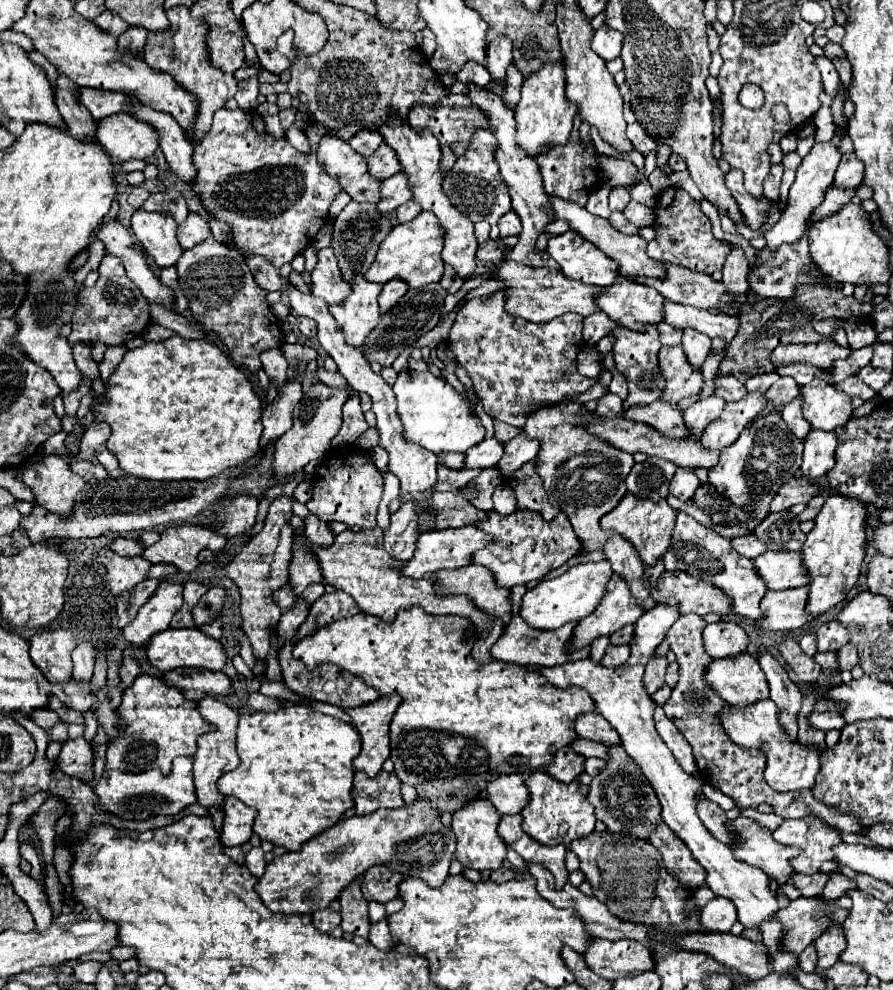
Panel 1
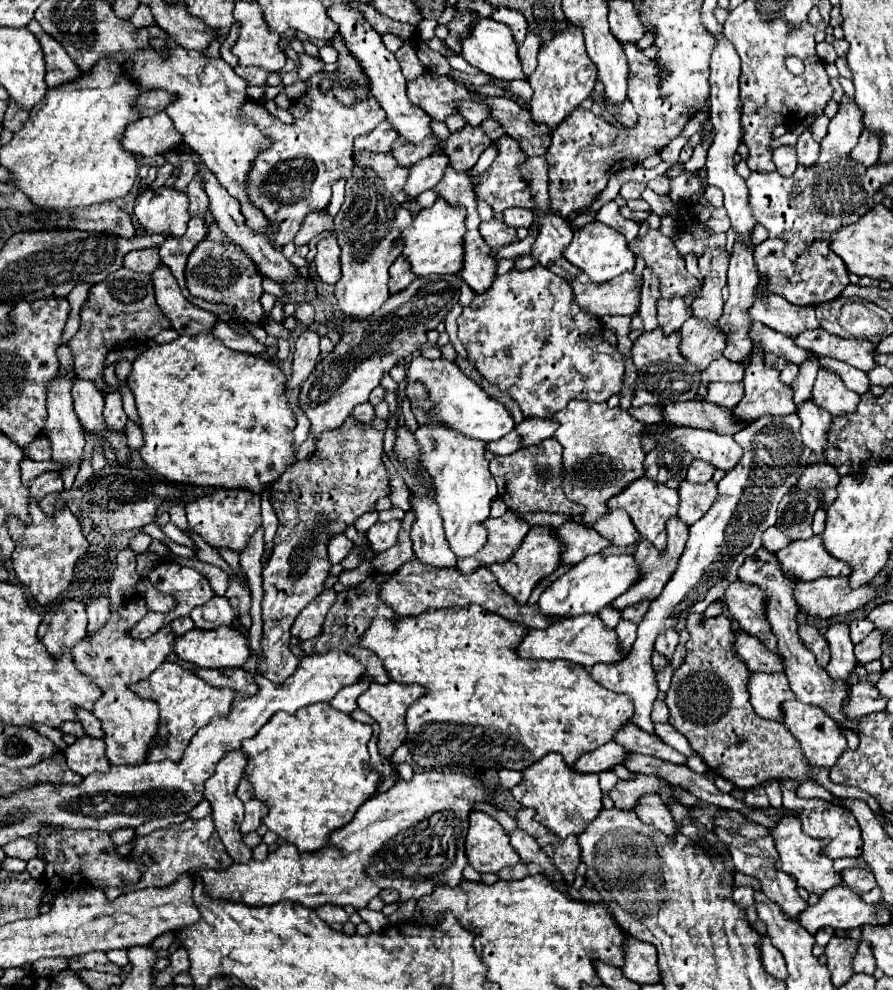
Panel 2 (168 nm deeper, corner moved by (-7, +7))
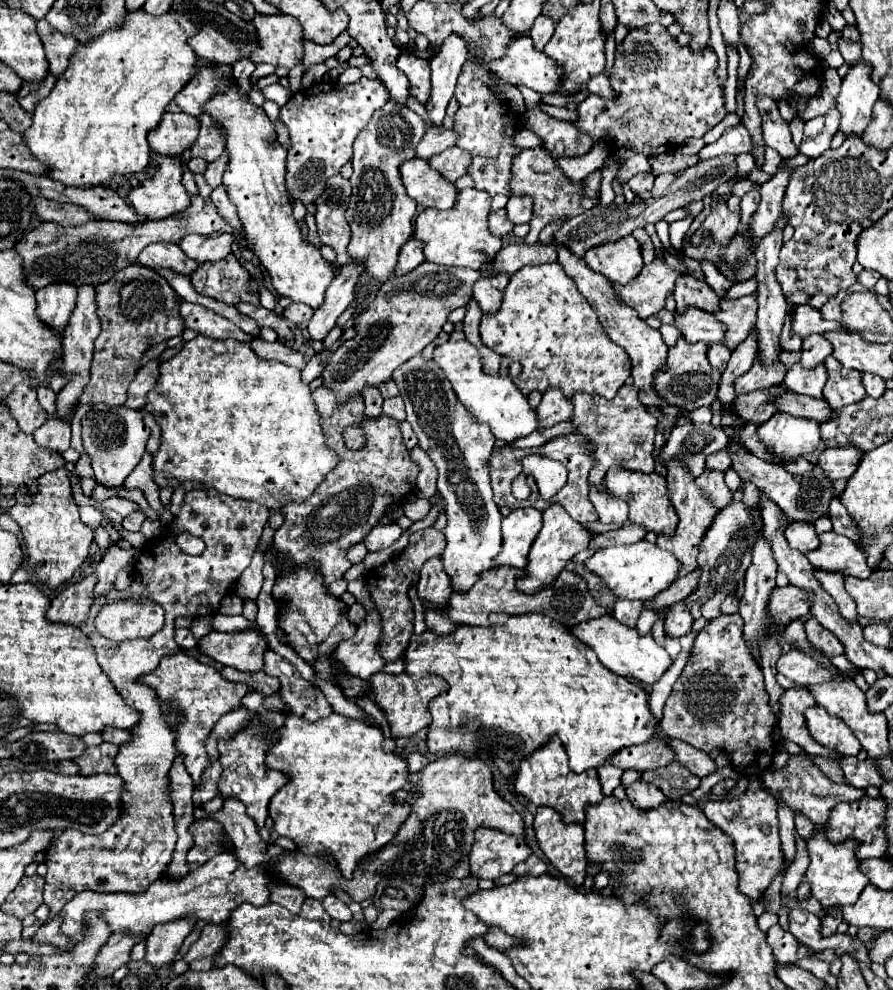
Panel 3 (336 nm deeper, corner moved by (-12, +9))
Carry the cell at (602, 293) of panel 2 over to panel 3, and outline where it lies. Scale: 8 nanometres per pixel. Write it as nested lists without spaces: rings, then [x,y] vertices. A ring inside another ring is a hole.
[[[654,260],[652,264],[644,266],[640,274],[632,282],[628,282],[628,286],[612,286],[618,300],[626,306],[632,306],[638,312],[638,316],[646,320],[648,316],[664,308],[664,300],[668,294],[674,292],[674,282],[678,276],[678,270],[670,268],[660,260]]]

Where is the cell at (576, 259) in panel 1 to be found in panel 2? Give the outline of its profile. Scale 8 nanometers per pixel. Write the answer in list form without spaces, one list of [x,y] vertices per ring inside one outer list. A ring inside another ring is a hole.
[[[597,220],[587,224],[585,228],[577,230],[573,234],[571,244],[567,246],[567,250],[563,254],[571,264],[581,268],[595,282],[607,282],[611,278],[615,278],[615,276],[619,276],[623,272],[631,272],[635,268],[635,254],[629,248],[623,234],[609,228],[609,226],[605,226],[605,224],[601,224],[601,222],[597,222]]]

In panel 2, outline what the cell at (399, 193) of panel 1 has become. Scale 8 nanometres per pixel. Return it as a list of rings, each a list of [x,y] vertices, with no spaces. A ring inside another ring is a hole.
[[[443,152],[431,154],[429,158],[419,160],[417,164],[411,166],[411,172],[405,184],[405,192],[411,198],[417,198],[421,192],[435,188],[437,182],[443,178],[447,166],[449,166],[449,158]]]

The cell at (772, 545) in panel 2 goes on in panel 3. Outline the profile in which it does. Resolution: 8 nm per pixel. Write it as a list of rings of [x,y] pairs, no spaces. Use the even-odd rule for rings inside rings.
[[[810,522],[788,524],[788,530],[784,530],[784,536],[794,550],[810,552],[810,550],[818,548],[818,536],[816,536],[816,530]]]

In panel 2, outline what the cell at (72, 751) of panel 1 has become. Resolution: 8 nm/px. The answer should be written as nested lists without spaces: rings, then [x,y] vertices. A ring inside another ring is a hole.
[[[83,736],[73,746],[69,746],[65,750],[65,758],[69,768],[83,778],[93,772],[107,772],[111,768],[105,756],[105,742],[89,736]]]

